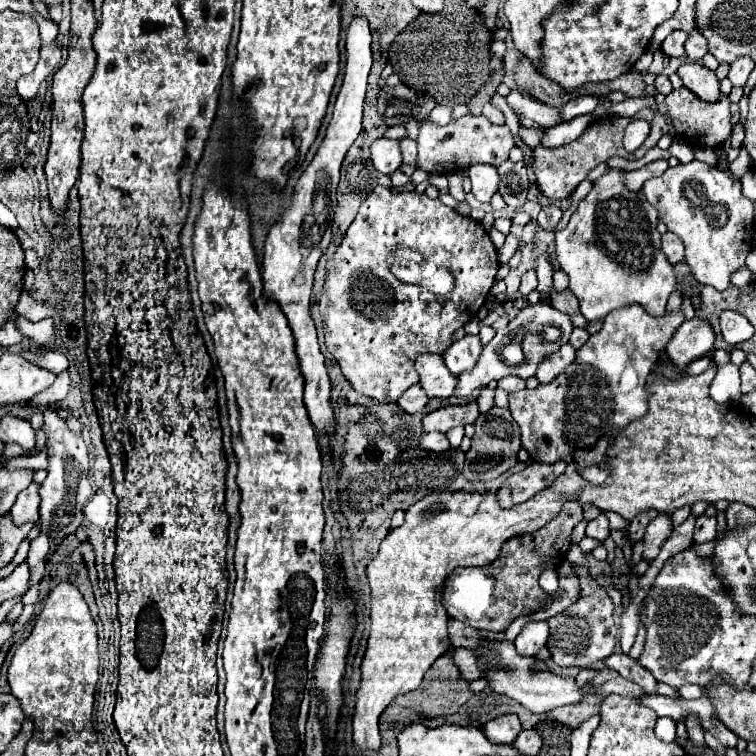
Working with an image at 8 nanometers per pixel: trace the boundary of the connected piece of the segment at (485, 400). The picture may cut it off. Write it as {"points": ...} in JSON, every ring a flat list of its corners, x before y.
{"points":[[484,388,484,390,480,392,480,396,476,398,476,404,478,404,480,412,488,412,488,410,494,406,494,390]]}

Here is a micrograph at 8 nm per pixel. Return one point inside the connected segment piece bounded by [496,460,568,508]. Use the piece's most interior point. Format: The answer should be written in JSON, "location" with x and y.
{"location":[536,477]}

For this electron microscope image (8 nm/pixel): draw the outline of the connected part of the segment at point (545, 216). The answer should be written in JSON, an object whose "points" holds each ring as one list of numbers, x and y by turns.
{"points":[[553,205,545,206,541,208,537,221,543,229,553,231,556,224,560,221,562,214,563,211,558,207]]}

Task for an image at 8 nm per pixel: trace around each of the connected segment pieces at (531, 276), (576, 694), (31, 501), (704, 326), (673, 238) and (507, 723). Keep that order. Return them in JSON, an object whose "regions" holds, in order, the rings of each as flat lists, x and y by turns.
{"regions":[[[528,270,524,276,522,276,522,282,520,282,520,294,526,296,528,292,532,292,536,288,538,280,536,280,536,272,534,270]],[[484,640,472,652,478,656,478,664,482,668,480,672,482,672,482,678,488,682,488,688,498,694,506,694,514,698,516,702,520,702,526,710,534,714,550,712,566,704,576,704,584,696,582,688,576,684,576,678,560,676,552,670,536,670,534,668,536,658,524,658,516,654,514,642,510,640]],[[30,484,26,490,22,490,16,498,16,504,10,510,10,518,16,526,22,526,26,522,38,522,38,484]],[[696,316,678,326,678,330,674,332,674,336,666,346,666,352,678,368,686,368,690,362,712,354,714,340,716,334,712,326]],[[672,232,662,234,662,250,668,256,670,264,678,264,680,260,684,260,684,242]],[[504,714,498,718,492,718,490,722,484,724,484,734,488,740,496,742,496,744,512,744,516,740,516,736,520,734,520,720,516,718,516,714]]]}

